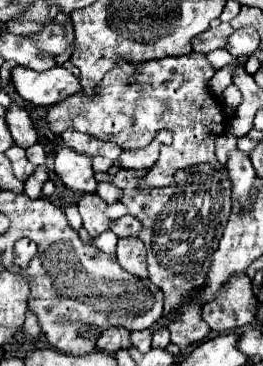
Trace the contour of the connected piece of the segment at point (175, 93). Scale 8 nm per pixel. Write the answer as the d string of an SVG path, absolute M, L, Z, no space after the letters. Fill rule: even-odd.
M194 51L188 53L188 55L182 55L182 57L164 57L164 59L146 61L138 67L130 67L128 61L118 61L118 65L104 75L102 83L98 83L94 95L84 95L82 91L78 95L72 95L70 99L64 99L64 101L52 105L48 109L46 119L48 119L50 131L56 133L56 135L60 135L66 129L74 129L74 131L88 133L96 139L116 141L116 143L122 145L122 149L146 147L156 137L156 133L160 129L172 131L174 141L169 146L161 146L158 163L150 169L148 177L142 179L140 189L144 189L146 185L166 187L174 179L176 169L184 169L188 165L198 165L198 163L210 163L216 169L220 169L222 175L226 175L228 171L220 167L220 163L214 155L214 141L216 141L218 135L224 133L226 117L224 117L224 111L222 111L220 103L210 95L208 85L206 85L212 75L214 75L214 69L212 69L210 61L206 59L206 55L194 53Z

